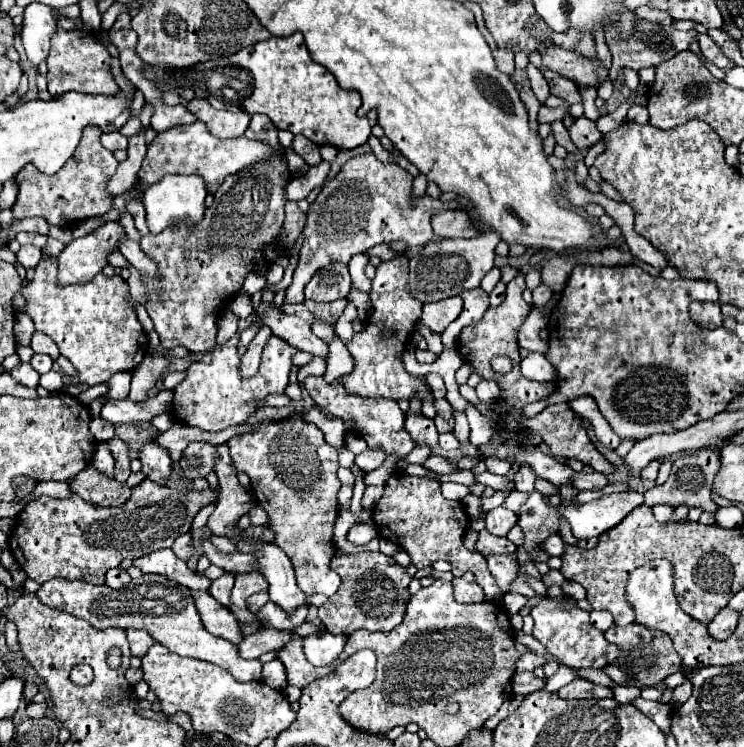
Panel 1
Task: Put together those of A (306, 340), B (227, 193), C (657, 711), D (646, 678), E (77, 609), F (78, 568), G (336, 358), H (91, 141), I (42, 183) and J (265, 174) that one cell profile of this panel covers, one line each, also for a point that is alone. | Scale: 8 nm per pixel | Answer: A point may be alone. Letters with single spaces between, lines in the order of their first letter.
A
B J
C
D
E
F
G
H I

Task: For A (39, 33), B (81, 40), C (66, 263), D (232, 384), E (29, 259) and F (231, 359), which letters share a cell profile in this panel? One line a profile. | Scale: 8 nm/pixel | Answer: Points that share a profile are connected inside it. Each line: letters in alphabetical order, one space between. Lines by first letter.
A
B
C
D F
E

